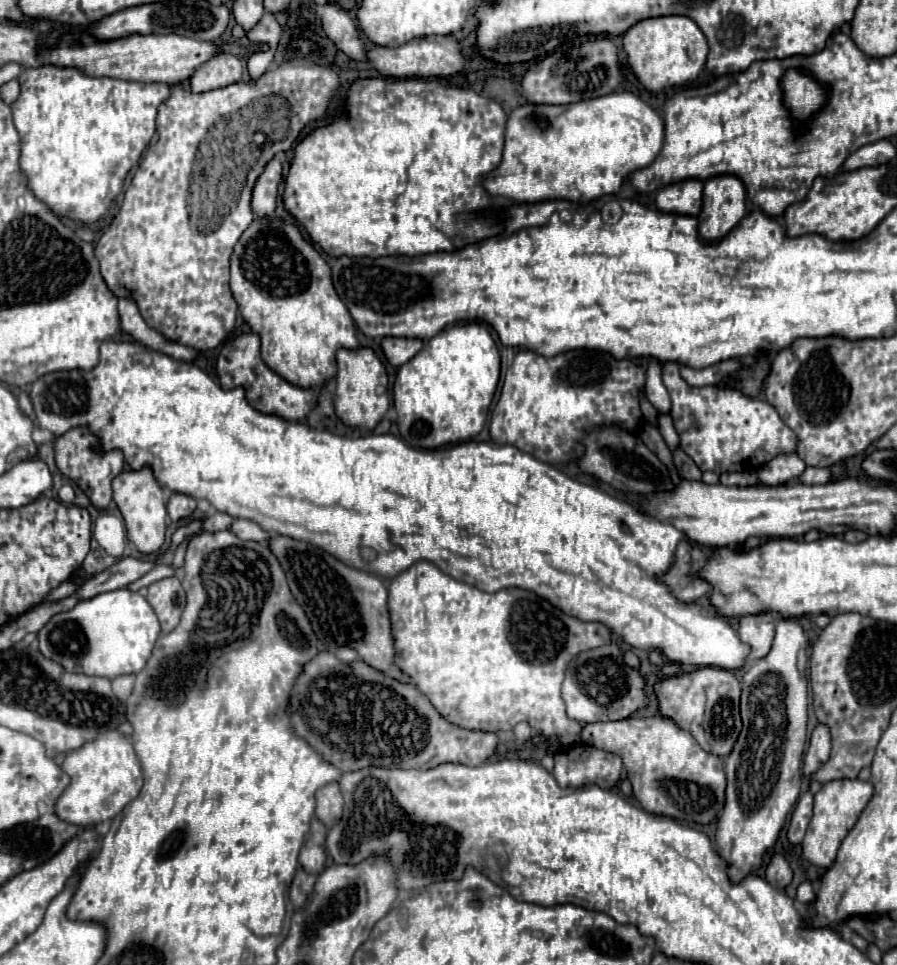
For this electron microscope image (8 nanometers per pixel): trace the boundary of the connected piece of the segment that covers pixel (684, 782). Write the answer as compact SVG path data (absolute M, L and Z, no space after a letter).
M656 673L646 675L648 706L621 721L585 725L581 741L621 757L633 785L633 795L645 811L687 823L709 823L725 805L727 779L723 763L717 755L703 751L687 731L659 717L653 685L664 678Z

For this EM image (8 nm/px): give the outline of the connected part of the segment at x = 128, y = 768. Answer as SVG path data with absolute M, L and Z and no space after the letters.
M119 731L101 733L95 741L65 755L61 769L71 777L69 787L55 801L55 815L61 821L87 827L117 817L127 803L131 803L141 787L143 773L131 741Z

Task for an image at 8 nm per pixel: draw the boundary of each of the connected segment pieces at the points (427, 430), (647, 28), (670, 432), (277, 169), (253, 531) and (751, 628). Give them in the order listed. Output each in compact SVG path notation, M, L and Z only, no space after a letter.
M479 323L453 325L429 339L427 345L405 365L393 383L393 401L401 437L417 449L437 449L447 443L461 443L481 433L499 383L499 349L491 333Z
M681 15L645 19L631 27L623 37L623 51L627 53L629 67L633 69L641 85L653 93L697 79L705 65L707 49L707 39L697 23Z
M659 415L659 431L661 431L665 443L669 445L669 449L675 451L679 447L679 435L677 435L677 431L675 431L673 421L671 421L669 415Z
M273 159L267 163L265 171L255 183L253 189L253 201L251 207L253 211L263 217L271 215L277 209L277 197L279 197L279 183L283 179L283 165L279 159Z
M235 519L235 523L231 525L231 531L243 539L243 541L257 541L257 543L267 543L271 539L271 535L261 529L257 523L249 521L249 519Z
M771 611L743 615L739 621L739 637L743 643L751 645L749 659L765 657L771 649L773 635L775 635L775 617Z

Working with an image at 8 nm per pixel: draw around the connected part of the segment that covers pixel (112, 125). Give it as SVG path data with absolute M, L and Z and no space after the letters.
M41 65L41 67L27 67L21 77L21 95L19 99L11 105L13 109L13 121L15 121L15 129L21 137L21 155L19 155L19 167L21 173L27 179L27 187L33 191L33 195L45 203L57 217L69 217L81 223L95 223L99 221L105 213L99 213L95 207L107 201L113 201L121 191L123 191L123 181L127 177L127 173L139 163L143 149L147 147L147 143L151 141L153 133L155 133L155 117L157 117L157 107L169 99L171 95L171 87L169 85L161 85L161 83L137 83L137 81L121 81L121 79L113 79L113 77L89 77L85 75L81 69L77 67L55 67L55 65Z

